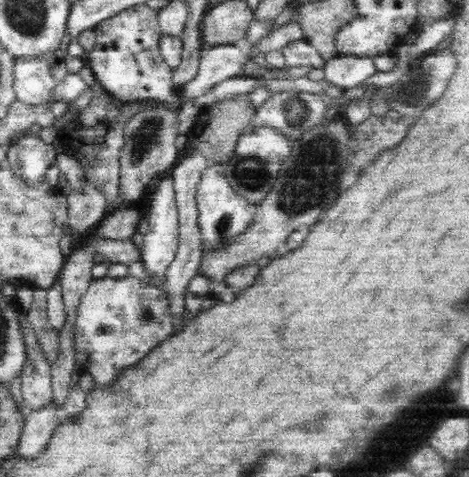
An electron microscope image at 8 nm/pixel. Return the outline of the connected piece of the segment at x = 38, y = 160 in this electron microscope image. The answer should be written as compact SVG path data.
M16 135L8 147L9 164L30 183L44 178L46 169L55 163L55 152L38 137Z

